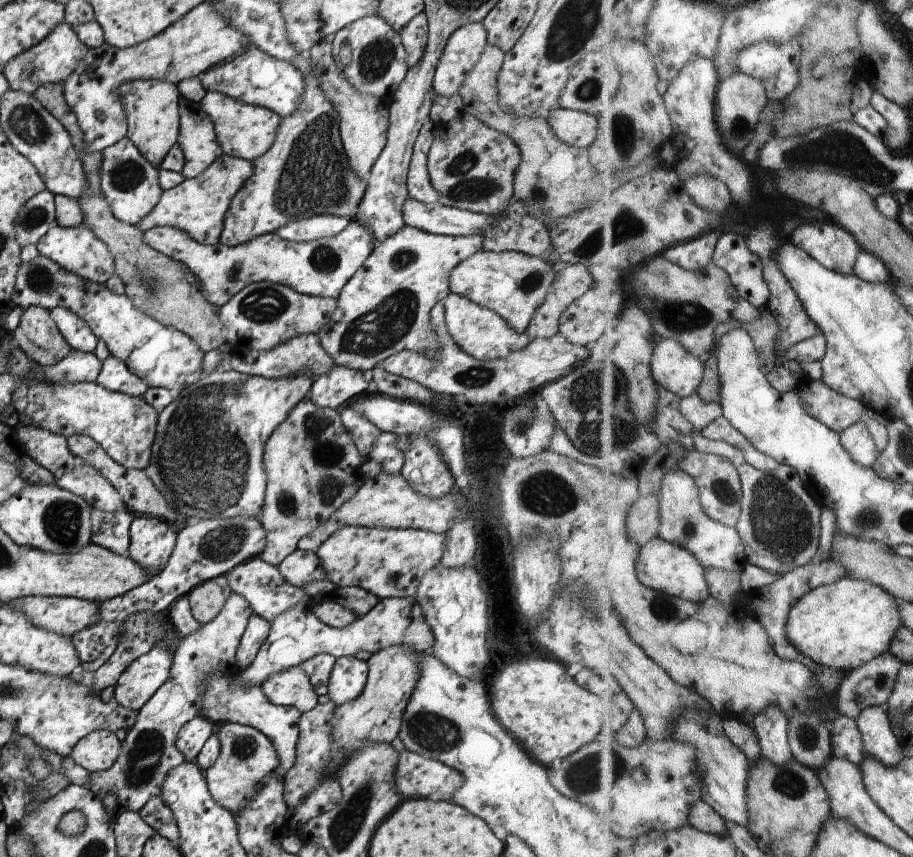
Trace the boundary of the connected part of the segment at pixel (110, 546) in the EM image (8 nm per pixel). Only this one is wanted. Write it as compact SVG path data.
M92 509L91 542L114 554L126 556L130 544L130 525L135 516L128 511L104 512Z

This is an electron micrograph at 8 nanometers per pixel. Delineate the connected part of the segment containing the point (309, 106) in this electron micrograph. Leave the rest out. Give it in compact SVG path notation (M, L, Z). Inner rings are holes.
M311 74L305 78L305 91L298 101L296 108L286 118L281 118L280 124L278 125L276 136L272 146L268 147L268 150L262 154L261 157L255 158L251 163L253 166L252 174L246 179L246 182L235 192L235 196L231 198L229 207L223 216L223 227L219 238L219 243L226 246L236 246L244 244L252 238L257 236L274 233L285 224L291 223L295 220L307 219L314 215L329 214L341 217L348 217L349 219L361 219L357 214L357 206L364 196L364 191L367 185L367 181L360 180L349 167L347 156L345 155L343 144L341 143L341 136L339 133L339 114L335 109L335 106L326 98L324 91L320 88L319 78L316 75Z

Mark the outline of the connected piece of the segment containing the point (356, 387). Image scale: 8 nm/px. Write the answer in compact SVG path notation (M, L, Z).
M335 365L314 380L308 398L316 406L336 409L371 387L364 372Z

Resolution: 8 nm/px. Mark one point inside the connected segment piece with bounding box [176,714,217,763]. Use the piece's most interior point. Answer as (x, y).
(191, 737)

